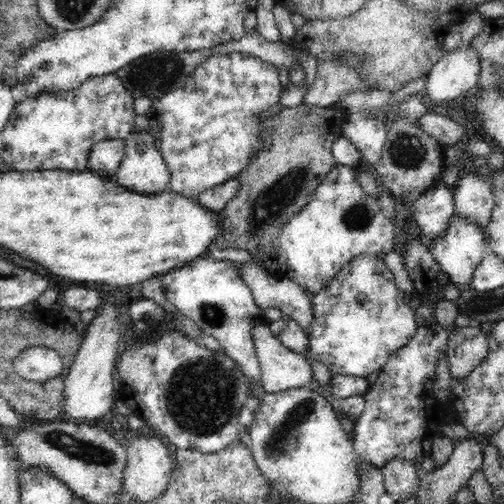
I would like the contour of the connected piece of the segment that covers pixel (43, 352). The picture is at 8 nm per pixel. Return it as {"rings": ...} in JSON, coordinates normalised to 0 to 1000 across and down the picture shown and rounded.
{"rings":[[[67,685],[30,710],[26,730],[52,754],[89,756],[123,742],[125,714],[111,692]]]}

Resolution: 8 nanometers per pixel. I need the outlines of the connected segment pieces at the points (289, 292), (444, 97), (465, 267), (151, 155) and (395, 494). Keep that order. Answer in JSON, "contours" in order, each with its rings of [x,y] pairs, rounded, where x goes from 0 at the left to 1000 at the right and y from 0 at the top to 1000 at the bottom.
{"contours":[[[[502,522],[476,524],[476,536],[478,550],[484,550],[506,587],[510,607],[556,613],[613,663],[623,635],[623,583],[605,575],[595,562],[562,546],[542,550]]],[[[927,87],[883,101],[845,151],[849,194],[867,212],[905,210],[911,190],[948,165],[952,135],[948,101]]],[[[897,425],[885,460],[871,474],[857,480],[855,492],[855,502],[861,506],[865,522],[873,526],[877,540],[885,542],[881,556],[917,569],[919,575],[935,575],[933,562],[942,548],[944,532],[950,532],[954,518],[962,510],[960,484],[964,480],[960,448],[935,444],[931,437]]],[[[266,258],[246,274],[246,310],[230,339],[230,359],[246,371],[262,375],[262,379],[286,383],[310,383],[335,375],[337,339],[333,327],[325,319],[321,304],[317,304],[315,288],[310,286],[310,274],[302,268],[300,258],[290,264],[274,264]]],[[[782,907],[754,931],[766,976],[782,990],[782,998],[792,998],[827,976],[831,933],[825,933],[821,917]]]]}

